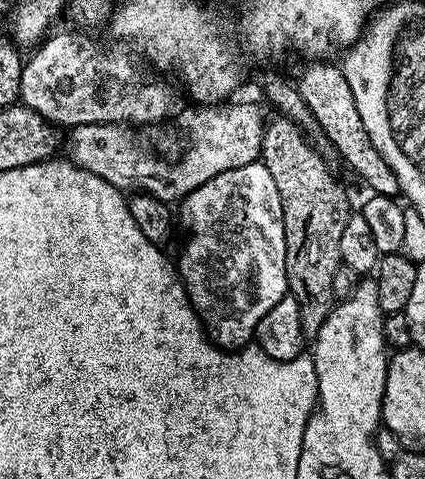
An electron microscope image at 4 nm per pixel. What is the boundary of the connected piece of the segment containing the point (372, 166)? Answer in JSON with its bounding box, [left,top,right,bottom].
[294,60,400,196]

